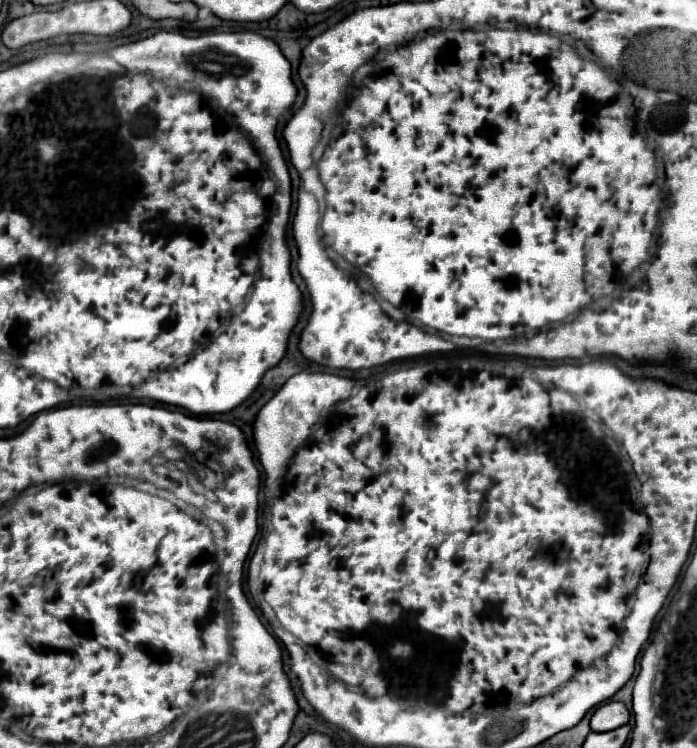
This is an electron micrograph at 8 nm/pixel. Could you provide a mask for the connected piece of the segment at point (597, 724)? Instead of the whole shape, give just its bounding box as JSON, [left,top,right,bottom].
[591,702,629,732]

